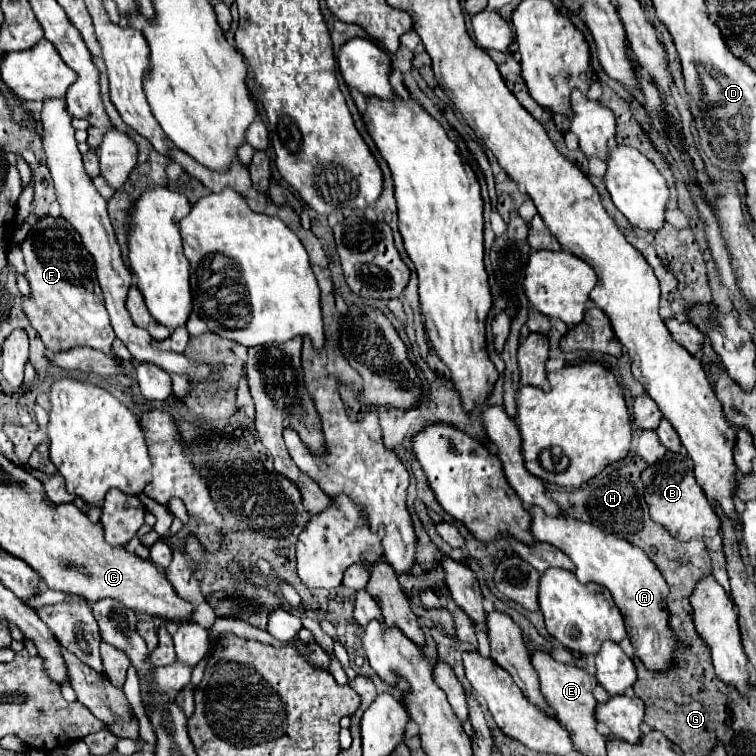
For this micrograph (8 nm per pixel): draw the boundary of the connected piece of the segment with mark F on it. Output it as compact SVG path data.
M47 216L27 234L21 248L27 264L25 276L33 290L31 298L23 298L23 310L31 326L39 332L45 348L55 354L77 346L89 346L113 354L111 342L115 340L115 332L109 324L93 258L89 258L89 252L81 246L77 230L61 216Z

